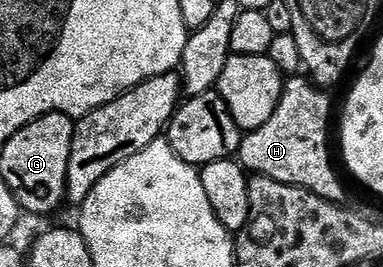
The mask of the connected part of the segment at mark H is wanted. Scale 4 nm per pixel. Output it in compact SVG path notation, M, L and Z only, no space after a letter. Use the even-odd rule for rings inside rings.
M297 74L285 79L284 93L274 114L270 114L270 122L241 139L238 163L249 173L305 188L331 204L343 205L344 184L328 157L328 119L332 116L332 100L327 91L321 90L311 79L304 77L303 80L302 77Z

